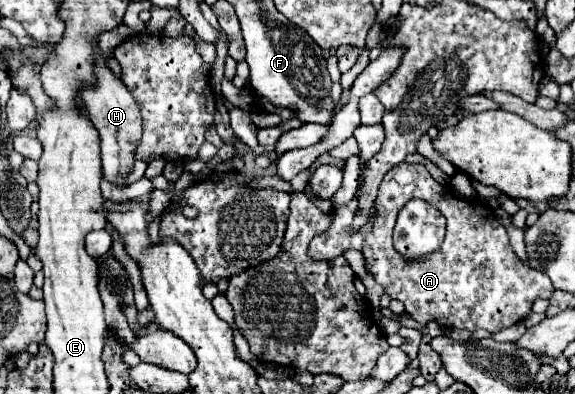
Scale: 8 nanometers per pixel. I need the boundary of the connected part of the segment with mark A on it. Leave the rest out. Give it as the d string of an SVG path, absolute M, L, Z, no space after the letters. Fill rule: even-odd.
M400 163L400 165L392 167L380 183L376 207L378 207L378 217L376 217L374 229L372 229L372 233L368 233L368 237L364 241L366 269L372 273L372 277L380 285L384 285L384 291L392 299L398 299L404 303L406 313L412 319L416 319L418 323L436 321L444 329L452 329L452 327L468 329L468 331L488 329L490 333L494 333L494 331L500 331L504 327L524 321L528 317L528 313L532 311L532 303L536 299L550 299L554 287L552 287L548 275L524 265L524 261L520 261L516 257L516 253L510 245L508 233L506 233L504 225L496 219L492 209L486 207L482 201L460 199L460 195L456 195L448 185L442 185L436 179L432 179L432 175L426 171L424 165ZM410 199L424 199L424 201L432 203L448 221L446 239L440 245L440 249L418 261L404 261L392 245L392 227L396 223L396 215Z

